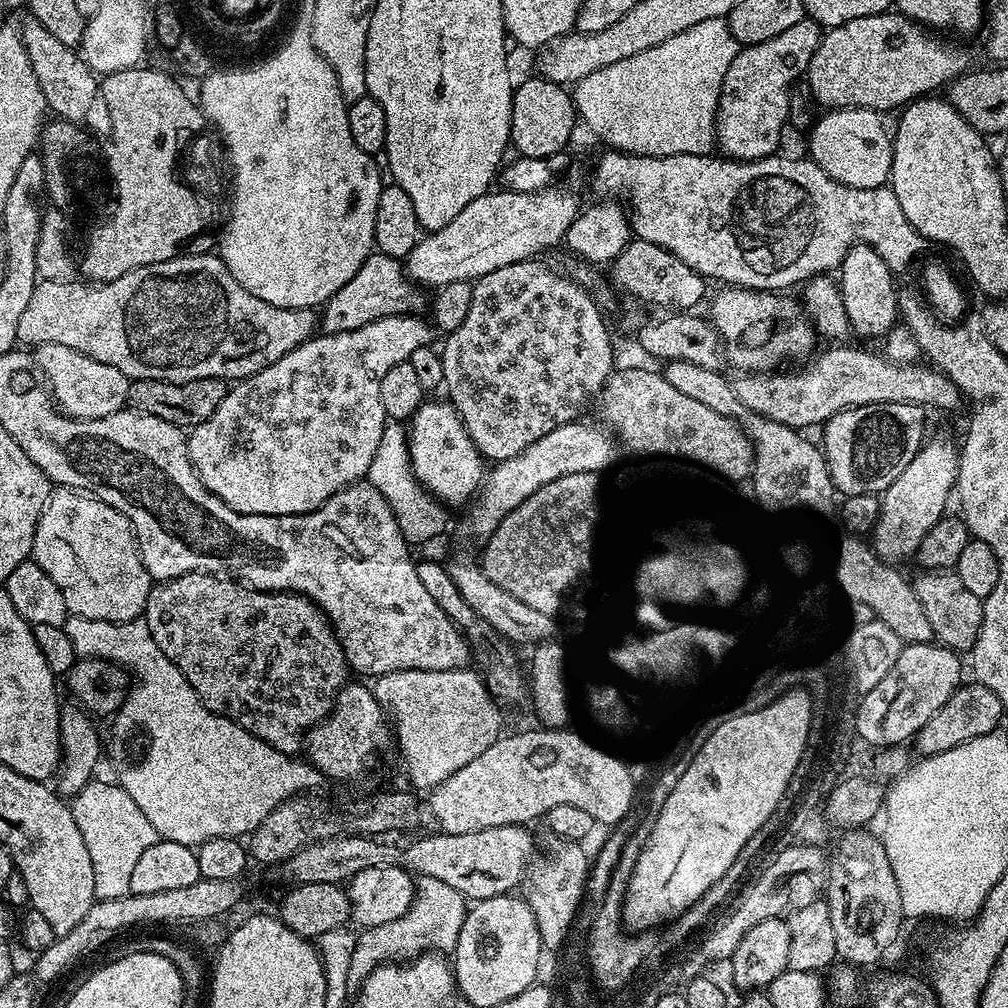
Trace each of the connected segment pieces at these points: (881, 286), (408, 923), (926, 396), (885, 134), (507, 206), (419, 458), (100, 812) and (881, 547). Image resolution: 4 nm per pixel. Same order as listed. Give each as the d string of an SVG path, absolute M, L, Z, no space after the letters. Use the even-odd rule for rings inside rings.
M856 244L846 254L838 269L838 283L842 302L846 306L848 323L853 333L860 336L883 338L898 324L898 287L894 273L868 244ZM840 275L840 276L839 276Z
M421 876L415 881L412 904L394 922L365 928L357 935L354 958L350 958L349 989L359 989L368 975L384 964L407 962L425 954L448 954L455 949L466 911L465 896L437 878Z
M840 344L819 355L817 353L796 370L786 368L771 372L750 372L741 375L741 380L735 381L736 393L742 398L744 405L752 412L758 412L771 420L790 425L792 428L805 429L806 426L823 425L834 414L842 409L853 408L856 405L870 405L878 402L902 402L903 404L919 404L921 407L936 406L940 410L958 410L964 400L960 390L961 385L946 375L942 375L936 368L924 362L915 364L900 364L895 360L877 353L868 352L860 348L852 348Z
M837 108L823 113L812 125L811 131L807 133L808 152L807 155L830 178L842 182L846 186L855 188L883 188L892 179L892 137L893 133L884 125L885 117L872 108Z
M549 186L537 192L483 192L466 210L461 210L454 222L442 230L421 235L406 257L406 272L417 285L429 284L432 290L459 280L481 280L493 270L502 270L514 262L539 257L568 235L574 218L580 215L582 204L572 192Z
M425 399L424 403L412 413L408 437L408 457L412 463L412 473L420 483L441 504L464 506L480 491L486 475L486 461L474 446L462 418L447 399Z
M93 778L88 785L82 789L77 796L71 797L70 807L74 814L74 822L78 822L78 830L82 834L82 839L86 842L86 850L90 853L90 862L94 865L94 890L97 900L113 900L122 898L130 893L130 878L134 871L134 866L154 846L157 842L154 826L150 826L146 814L134 803L134 798L126 794L126 790L118 782L107 784L101 778Z
M929 435L920 445L918 454L890 482L888 489L880 499L880 517L870 536L870 543L876 549L876 555L881 560L900 562L917 555L930 530L949 511L948 495L953 495L956 480L960 477L960 447L959 443L948 436Z

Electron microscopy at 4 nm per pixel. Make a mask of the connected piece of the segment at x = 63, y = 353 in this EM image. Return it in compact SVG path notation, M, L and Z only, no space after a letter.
M42 344L35 349L34 359L42 373L55 407L76 420L97 420L121 411L128 402L130 383L122 370L98 362L65 344Z

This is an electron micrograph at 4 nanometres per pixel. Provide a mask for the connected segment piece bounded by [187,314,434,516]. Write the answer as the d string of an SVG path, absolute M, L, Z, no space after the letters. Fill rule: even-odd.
M409 314L406 316L387 316L381 320L370 322L366 326L358 326L358 330L346 330L345 332L330 332L327 334L313 335L312 339L302 342L290 354L282 354L278 362L258 370L253 376L247 376L245 380L237 380L229 387L226 398L206 418L206 422L197 424L187 433L188 453L190 462L202 478L206 490L210 490L226 506L238 510L242 514L266 514L267 516L281 516L282 514L306 514L313 512L318 506L322 506L336 492L341 492L348 485L357 483L361 478L367 477L370 462L374 462L374 450L378 450L378 441L382 438L382 430L386 423L386 417L382 410L382 398L378 394L378 386L382 386L382 378L386 370L398 362L406 362L418 346L429 346L433 343L432 332L434 328L423 315Z

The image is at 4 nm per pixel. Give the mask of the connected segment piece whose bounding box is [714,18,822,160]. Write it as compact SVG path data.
M805 18L798 22L798 26L790 26L790 30L778 34L778 38L770 38L761 44L750 44L737 51L734 62L730 62L730 70L726 70L716 111L714 140L725 157L734 160L761 160L779 149L776 147L784 136L784 128L789 127L788 107L792 84L807 73L810 58L814 58L814 50L818 50L820 45L821 35L820 25L811 18Z

